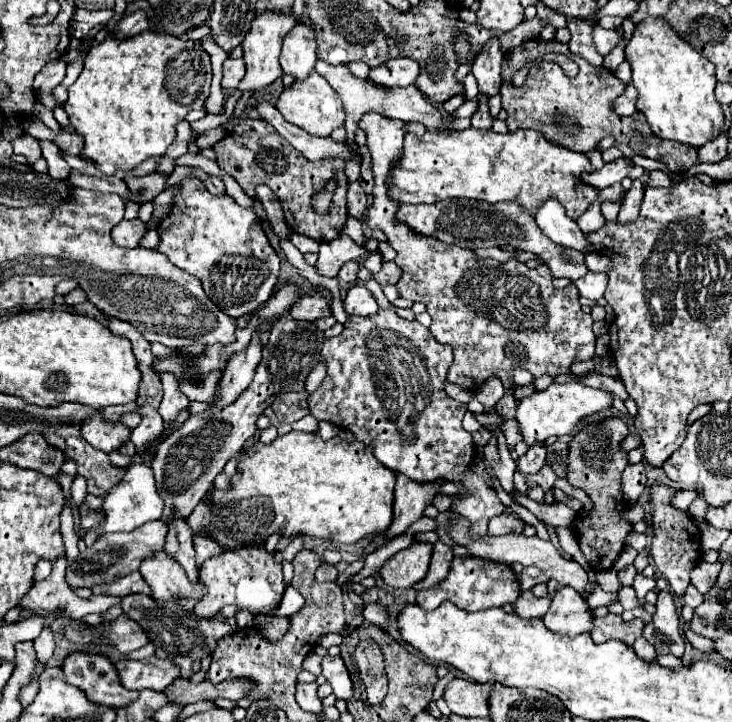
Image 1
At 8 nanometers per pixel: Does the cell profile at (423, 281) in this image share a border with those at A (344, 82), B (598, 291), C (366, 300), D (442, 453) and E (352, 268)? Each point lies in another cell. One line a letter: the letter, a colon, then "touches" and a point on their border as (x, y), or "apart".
A: touches (379, 113)
B: touches (577, 289)
C: apart
D: touches (446, 344)
E: apart

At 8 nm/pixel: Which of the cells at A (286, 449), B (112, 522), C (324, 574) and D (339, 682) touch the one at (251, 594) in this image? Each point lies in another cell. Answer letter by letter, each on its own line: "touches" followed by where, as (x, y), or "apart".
A: touches (244, 547)
B: apart
C: apart
D: apart

